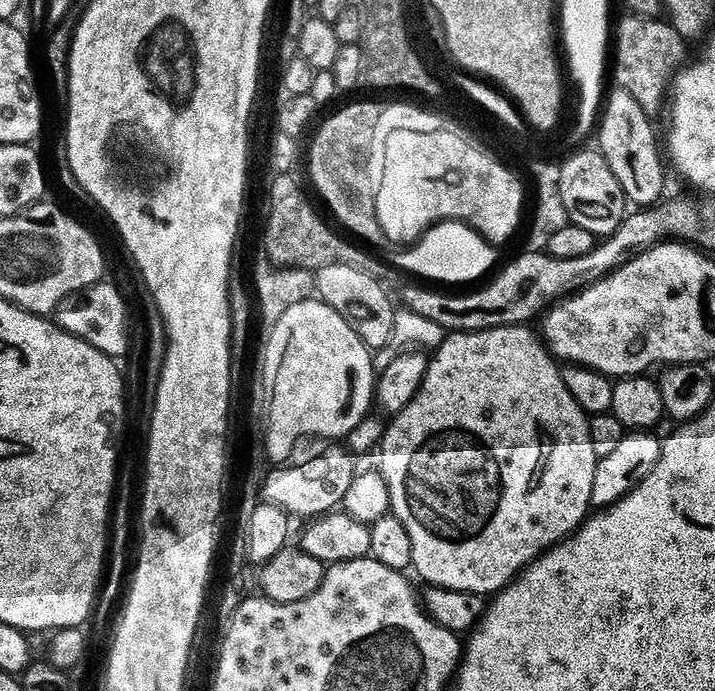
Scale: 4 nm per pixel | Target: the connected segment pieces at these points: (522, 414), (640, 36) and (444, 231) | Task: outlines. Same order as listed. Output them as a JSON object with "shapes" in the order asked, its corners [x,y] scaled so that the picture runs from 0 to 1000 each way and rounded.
{"shapes":[[[[723,472],[622,485],[615,501],[608,505],[610,517],[606,514],[599,522],[599,540],[579,582],[552,598],[547,603],[548,614],[545,608],[538,618],[537,638],[529,650],[529,682],[540,692],[540,703],[545,709],[547,745],[554,747],[573,771],[573,784],[579,790],[576,822],[594,839],[594,847],[620,851],[622,857],[656,857],[660,863],[692,864],[754,805],[803,774],[825,745],[835,669],[831,645],[825,640],[825,602],[801,576],[797,564],[792,564],[785,528],[766,508],[762,493],[751,482],[750,488],[741,476],[738,472]]],[[[874,22],[874,29],[864,33],[859,41],[859,84],[862,78],[862,122],[874,127],[876,132],[891,143],[898,153],[898,159],[908,165],[916,165],[923,155],[930,155],[937,139],[937,129],[945,106],[958,97],[957,64],[958,54],[951,51],[951,45],[943,39],[933,27],[919,26],[910,29],[902,23]]],[[[621,320],[594,336],[575,359],[558,365],[562,366],[552,370],[552,382],[582,399],[596,404],[592,407],[607,411],[618,408],[621,411],[655,411],[649,414],[657,414],[662,412],[657,410],[677,398],[677,401],[681,401],[692,389],[695,360],[684,353],[670,336],[656,329],[655,324],[648,324],[643,320]]]]}

